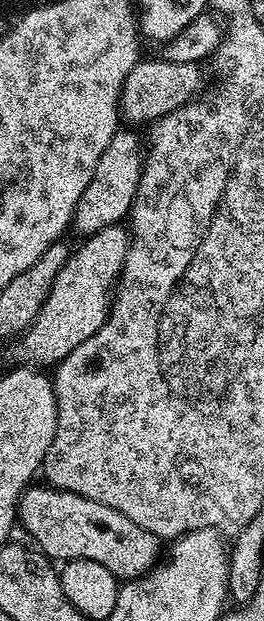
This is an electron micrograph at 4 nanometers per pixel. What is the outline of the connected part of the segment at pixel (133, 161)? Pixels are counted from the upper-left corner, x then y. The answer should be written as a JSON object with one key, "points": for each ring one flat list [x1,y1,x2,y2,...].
{"points":[[121,128,110,140,110,144,106,144,106,152,102,152,98,159,98,168,94,168,94,176,90,184,86,184,86,192,82,192,82,200,78,200,72,217,74,230,80,236,97,234,102,232,102,228,121,225,131,215,145,156,141,135,139,138,136,134,139,133,135,129]]}

